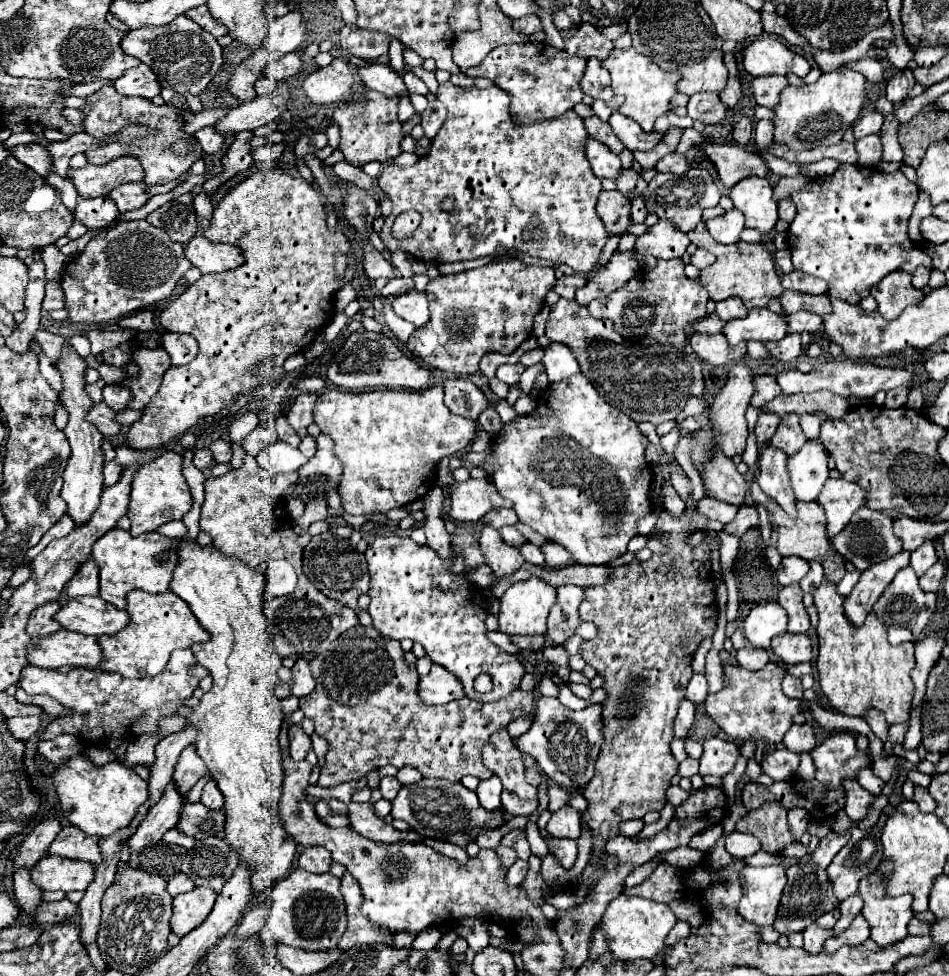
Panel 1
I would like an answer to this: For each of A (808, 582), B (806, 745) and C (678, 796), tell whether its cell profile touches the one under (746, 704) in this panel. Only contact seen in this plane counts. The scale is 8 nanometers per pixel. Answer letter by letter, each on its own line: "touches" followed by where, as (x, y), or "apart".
A: apart
B: touches (786, 732)
C: apart

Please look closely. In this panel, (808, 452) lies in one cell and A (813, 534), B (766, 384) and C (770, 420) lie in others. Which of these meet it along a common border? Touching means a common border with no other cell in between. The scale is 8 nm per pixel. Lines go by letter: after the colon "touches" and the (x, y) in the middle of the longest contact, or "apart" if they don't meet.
A: touches (806, 500)
B: apart
C: apart

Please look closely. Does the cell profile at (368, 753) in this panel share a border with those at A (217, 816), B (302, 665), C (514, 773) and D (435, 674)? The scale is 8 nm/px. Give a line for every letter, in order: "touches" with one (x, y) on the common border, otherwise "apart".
A: apart
B: touches (313, 680)
C: touches (482, 750)
D: touches (432, 704)

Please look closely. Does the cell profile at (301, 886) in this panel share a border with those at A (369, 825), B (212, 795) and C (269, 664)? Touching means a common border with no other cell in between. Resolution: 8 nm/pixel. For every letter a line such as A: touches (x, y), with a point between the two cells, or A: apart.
A: apart
B: apart
C: touches (279, 880)

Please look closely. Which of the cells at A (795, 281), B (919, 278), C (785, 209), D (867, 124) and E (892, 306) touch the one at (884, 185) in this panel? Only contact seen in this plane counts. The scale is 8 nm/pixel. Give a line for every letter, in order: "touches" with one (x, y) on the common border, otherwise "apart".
A: touches (815, 276)
B: touches (922, 266)
C: touches (795, 206)
D: apart
E: touches (888, 274)

